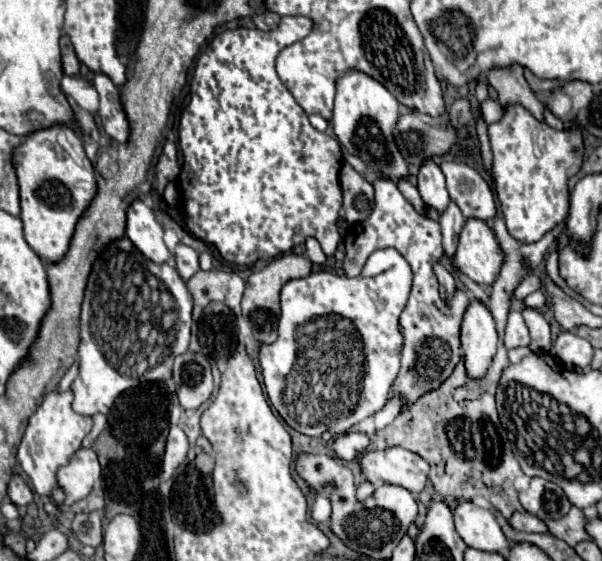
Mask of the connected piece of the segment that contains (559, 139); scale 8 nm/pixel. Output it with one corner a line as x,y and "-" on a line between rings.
512,104
504,108
504,114
498,122
488,128
492,152
494,152
494,180
496,180
496,196
500,200
500,208
504,212
504,220
508,232
520,242
536,242
554,226
566,220
570,206
568,180
580,172
584,162
584,136
578,126
554,130
546,122
534,118
524,106

